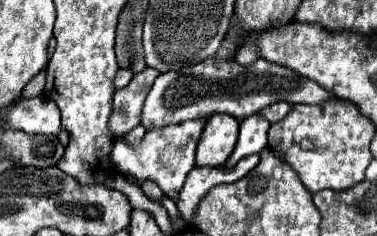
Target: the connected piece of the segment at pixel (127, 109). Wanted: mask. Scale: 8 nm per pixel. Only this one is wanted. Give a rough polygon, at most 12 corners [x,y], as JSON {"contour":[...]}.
{"contour":[[144,68],[114,92],[110,134],[140,124],[142,104],[158,70]]}

